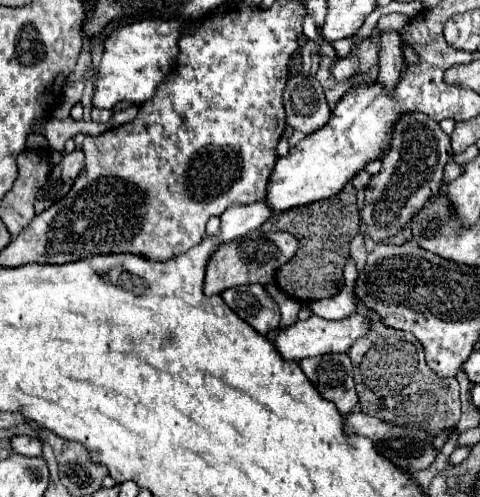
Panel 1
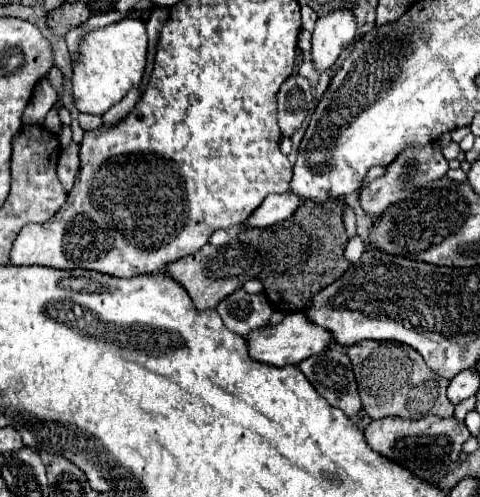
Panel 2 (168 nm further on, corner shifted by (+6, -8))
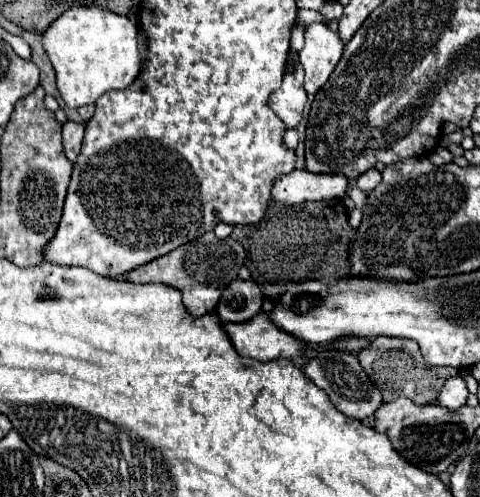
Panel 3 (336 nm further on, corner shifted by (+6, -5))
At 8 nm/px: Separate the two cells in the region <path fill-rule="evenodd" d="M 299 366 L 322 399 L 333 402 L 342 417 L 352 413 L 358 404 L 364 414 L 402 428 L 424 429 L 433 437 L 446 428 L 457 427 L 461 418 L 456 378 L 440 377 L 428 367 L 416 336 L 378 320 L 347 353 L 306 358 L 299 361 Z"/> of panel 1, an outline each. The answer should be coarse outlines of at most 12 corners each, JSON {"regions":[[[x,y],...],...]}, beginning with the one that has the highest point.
{"regions":[[[376,320],[347,355],[362,413],[433,437],[458,381],[413,334]],[[347,353],[306,358],[299,366],[342,417],[358,395]]]}

